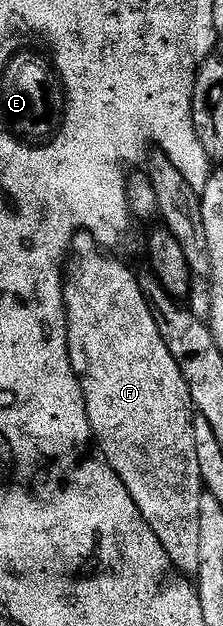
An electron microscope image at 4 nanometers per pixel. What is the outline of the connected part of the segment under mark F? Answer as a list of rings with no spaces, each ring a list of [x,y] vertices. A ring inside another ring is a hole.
[[[77,232],[72,235],[70,243],[70,253],[66,258],[66,265],[62,270],[64,280],[64,311],[66,312],[66,328],[68,329],[68,355],[70,364],[76,373],[76,379],[80,381],[82,396],[86,404],[86,416],[92,429],[92,436],[95,445],[100,445],[99,453],[103,455],[112,470],[122,480],[126,492],[130,492],[130,500],[138,508],[142,520],[158,536],[158,544],[166,552],[166,556],[172,565],[185,576],[195,575],[198,568],[198,504],[202,493],[198,459],[195,455],[194,432],[192,431],[192,415],[194,407],[192,397],[188,391],[188,382],[184,379],[184,372],[180,370],[179,364],[175,362],[170,351],[166,348],[166,343],[159,335],[158,326],[152,315],[148,298],[144,294],[144,287],[141,280],[132,275],[132,270],[128,266],[123,266],[116,258],[111,258],[109,251],[101,247],[99,242],[92,239],[92,235],[87,232]]]

